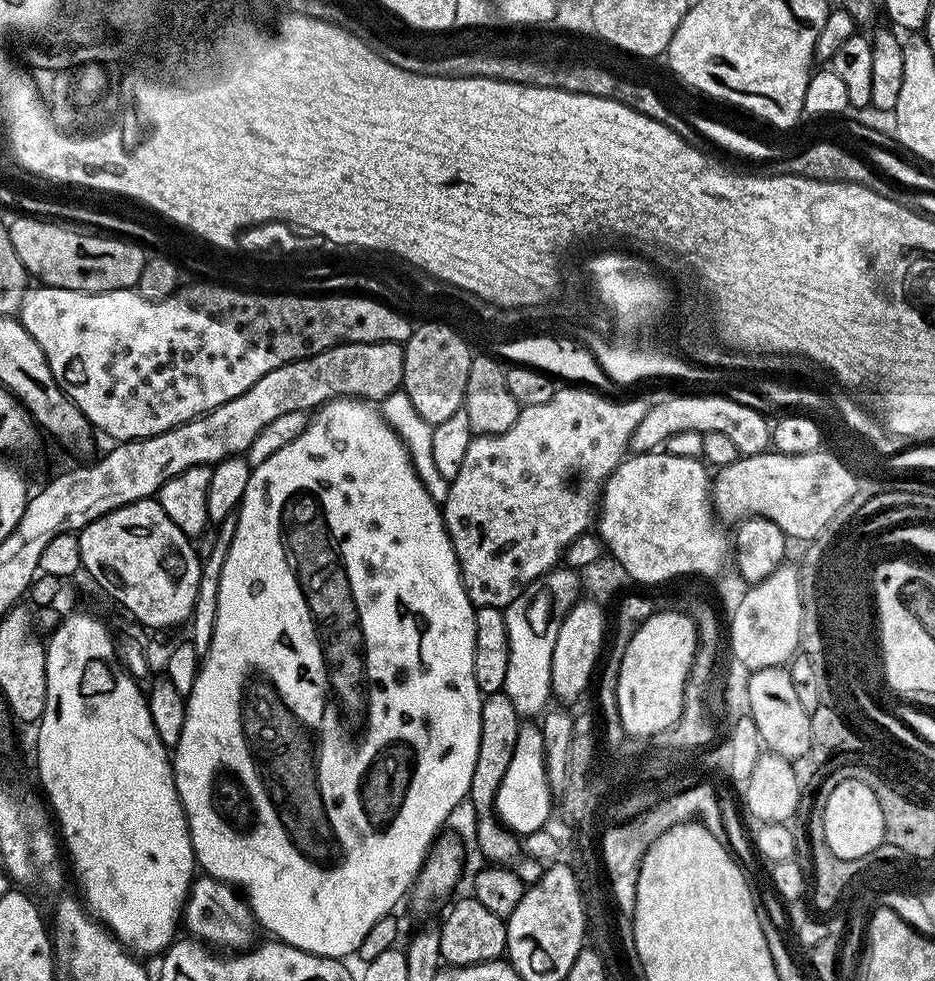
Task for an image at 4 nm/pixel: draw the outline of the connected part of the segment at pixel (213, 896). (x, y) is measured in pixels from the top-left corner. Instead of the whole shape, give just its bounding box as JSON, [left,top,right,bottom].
[182,874,258,950]

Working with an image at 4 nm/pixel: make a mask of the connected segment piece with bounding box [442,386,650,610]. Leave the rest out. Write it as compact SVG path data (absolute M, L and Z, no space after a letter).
M560 386L557 387L554 398L550 402L542 402L539 406L523 406L518 414L518 422L510 426L510 430L497 432L495 434L473 435L470 446L466 446L466 458L462 458L462 466L458 474L450 481L448 493L442 502L444 514L444 525L448 531L450 542L454 546L456 561L460 567L460 577L464 583L464 589L476 608L498 608L505 609L514 598L518 598L528 585L543 576L544 573L552 571L563 561L564 551L584 532L593 527L598 516L600 496L604 492L604 484L610 478L610 474L625 459L632 443L634 430L638 430L638 422L646 418L650 407L649 401L644 400L611 400L608 394L592 391L591 388L583 386Z

